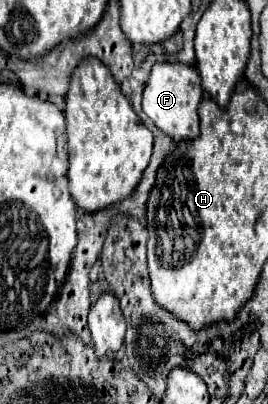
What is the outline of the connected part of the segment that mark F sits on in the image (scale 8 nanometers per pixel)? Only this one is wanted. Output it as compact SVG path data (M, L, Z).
M156 62L144 88L142 108L152 118L152 122L174 142L194 140L200 134L198 104L202 102L202 94L204 90L200 86L200 74L196 74L196 68L180 62Z

